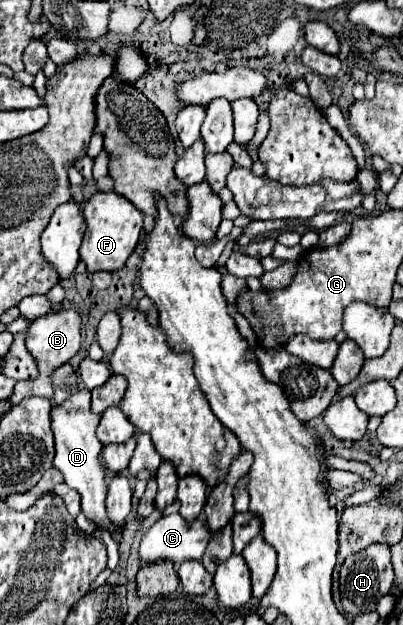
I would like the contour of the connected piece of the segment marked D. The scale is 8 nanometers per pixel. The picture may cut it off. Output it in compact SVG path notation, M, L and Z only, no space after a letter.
M78 390L76 394L72 394L72 398L68 398L68 402L64 402L62 406L56 406L52 410L52 432L54 432L54 448L56 448L54 466L64 474L64 482L70 488L78 490L78 494L82 496L82 512L94 524L94 528L106 530L112 536L112 540L120 544L124 526L114 524L106 516L104 500L106 500L108 488L106 488L106 468L102 466L102 460L100 460L102 442L96 438L98 422L100 422L100 416L92 414L90 392L86 390Z

